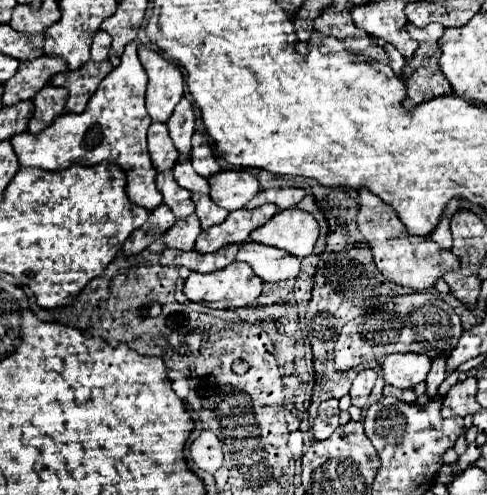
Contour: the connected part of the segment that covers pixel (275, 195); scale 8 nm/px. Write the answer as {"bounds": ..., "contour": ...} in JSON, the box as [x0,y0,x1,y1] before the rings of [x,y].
{"bounds":[245,187,305,209],"contour":[[[289,187],[289,189],[267,189],[267,191],[259,191],[245,205],[245,209],[255,209],[255,207],[259,207],[263,203],[273,203],[279,209],[291,209],[303,199],[303,195],[305,195],[303,189],[293,189],[293,187]]]}

